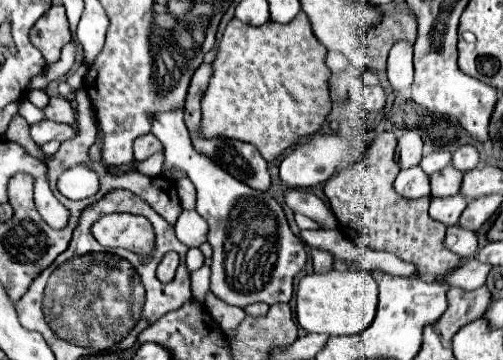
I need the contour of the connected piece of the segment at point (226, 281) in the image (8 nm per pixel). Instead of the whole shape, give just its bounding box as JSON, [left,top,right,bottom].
[152,109,306,307]

